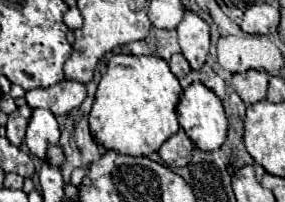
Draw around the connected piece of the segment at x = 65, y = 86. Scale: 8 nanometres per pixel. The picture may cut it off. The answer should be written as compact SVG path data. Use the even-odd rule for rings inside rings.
M63 80L49 88L29 90L25 94L25 100L31 108L49 108L55 116L59 116L59 114L69 114L73 108L81 106L85 96L87 90L83 84Z

